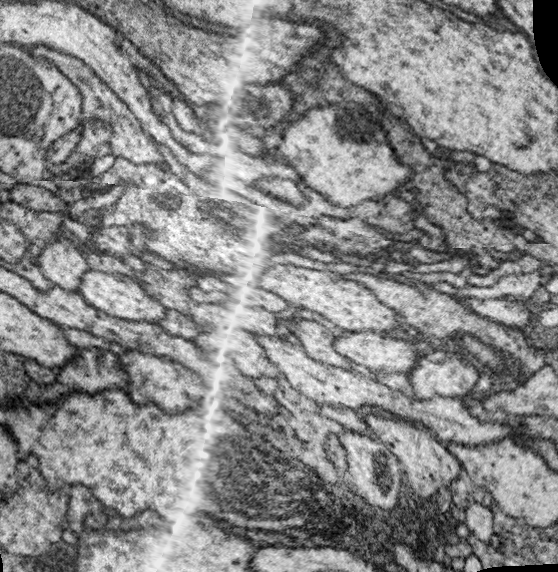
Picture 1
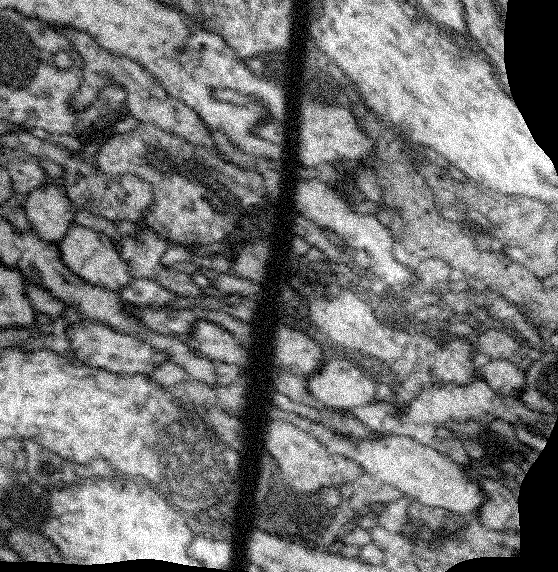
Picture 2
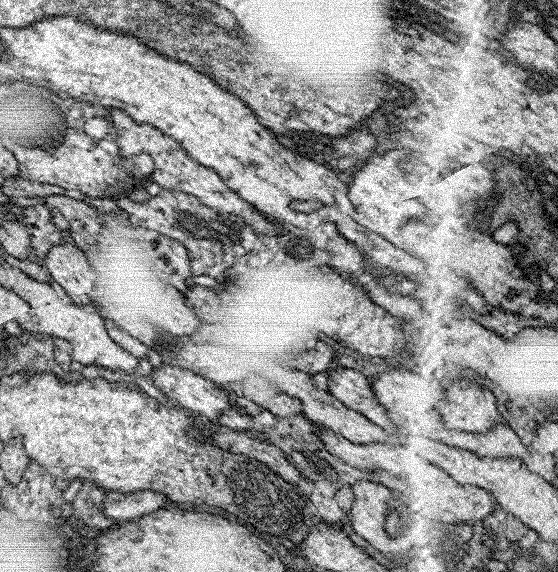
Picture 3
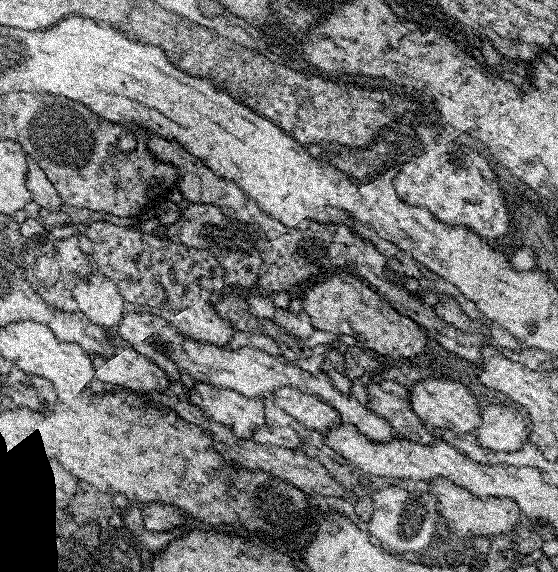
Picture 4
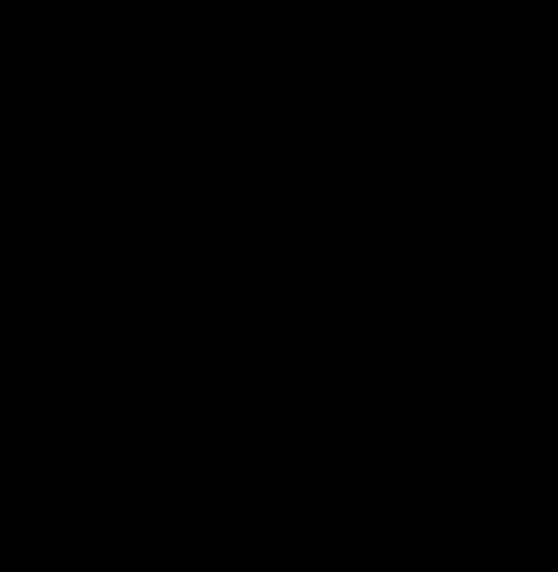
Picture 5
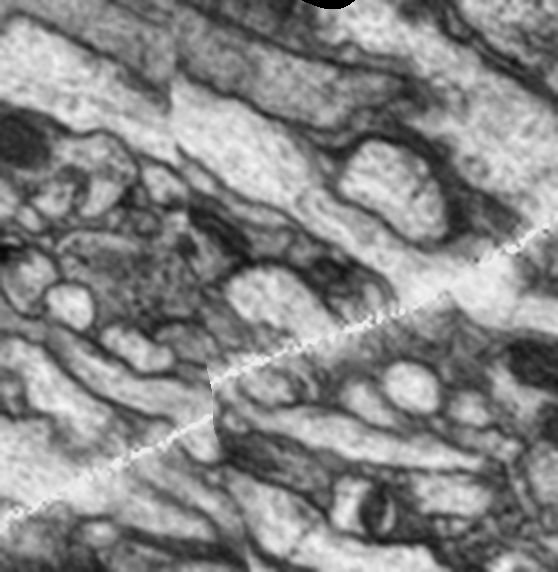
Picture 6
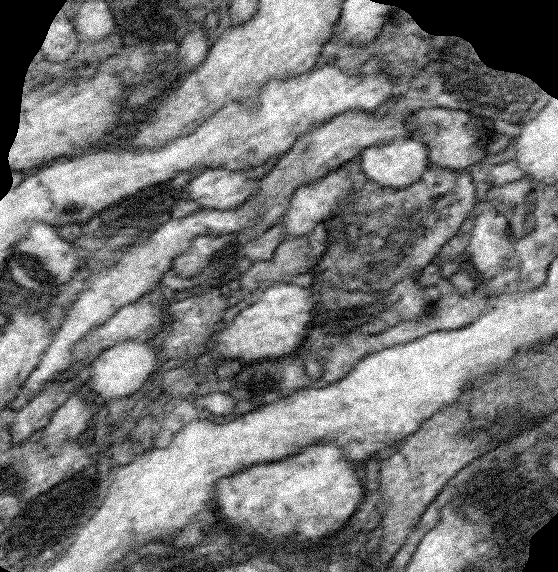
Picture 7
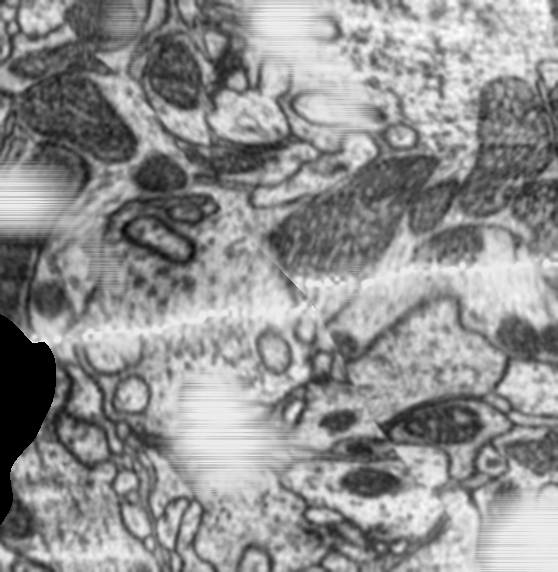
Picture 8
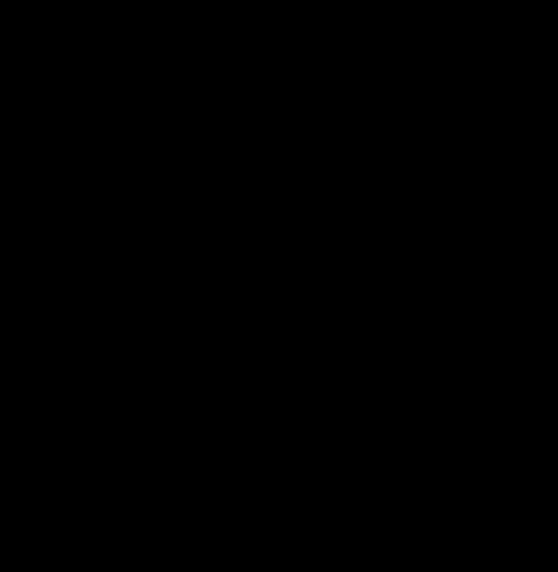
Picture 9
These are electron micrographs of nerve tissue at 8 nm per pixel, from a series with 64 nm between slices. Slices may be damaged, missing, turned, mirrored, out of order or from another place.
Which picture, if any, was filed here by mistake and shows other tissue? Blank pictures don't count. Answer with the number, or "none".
8

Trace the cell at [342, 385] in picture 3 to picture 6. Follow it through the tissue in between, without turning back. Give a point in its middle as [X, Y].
[359, 395]

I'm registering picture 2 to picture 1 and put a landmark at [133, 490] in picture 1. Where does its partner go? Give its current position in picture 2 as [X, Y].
[90, 442]

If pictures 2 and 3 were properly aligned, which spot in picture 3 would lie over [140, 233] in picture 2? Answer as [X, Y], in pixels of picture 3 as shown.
[206, 281]

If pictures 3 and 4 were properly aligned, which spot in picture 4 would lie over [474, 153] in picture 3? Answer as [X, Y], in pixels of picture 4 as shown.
[524, 165]

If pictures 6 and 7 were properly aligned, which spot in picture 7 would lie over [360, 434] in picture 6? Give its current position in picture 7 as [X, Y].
[114, 297]

